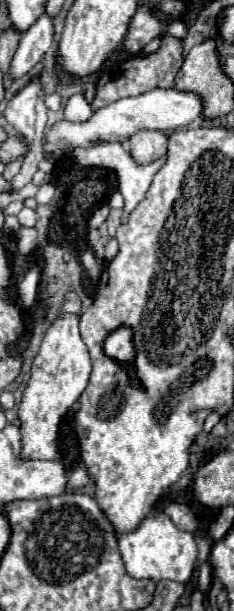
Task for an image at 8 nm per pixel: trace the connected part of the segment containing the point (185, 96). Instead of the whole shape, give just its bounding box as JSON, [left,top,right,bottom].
[43,88,203,156]

